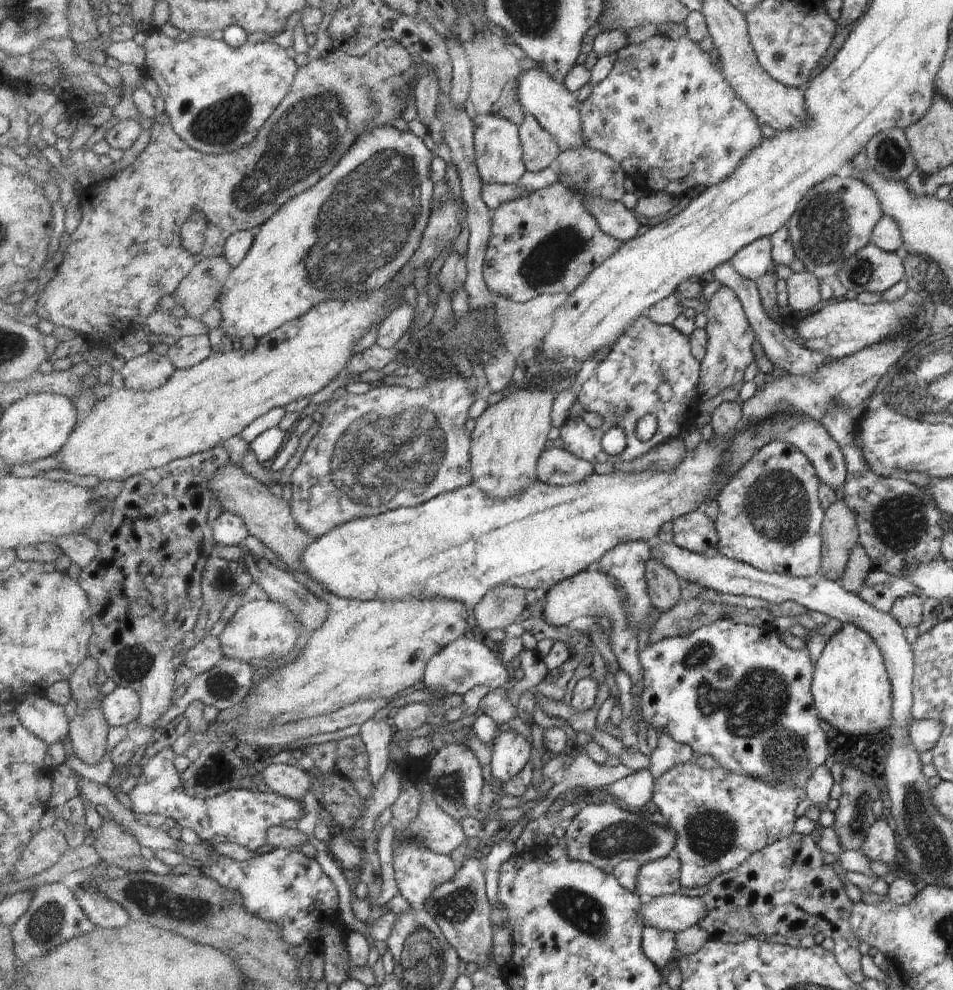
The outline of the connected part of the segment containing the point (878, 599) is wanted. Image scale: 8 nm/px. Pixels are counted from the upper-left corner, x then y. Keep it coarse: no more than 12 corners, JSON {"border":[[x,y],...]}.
{"border":[[873,570],[855,594],[879,612],[905,594],[907,580]]}

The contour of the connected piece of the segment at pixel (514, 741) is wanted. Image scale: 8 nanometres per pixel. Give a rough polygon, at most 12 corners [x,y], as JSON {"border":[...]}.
{"border":[[502,727],[492,750],[496,785],[532,759],[531,740]]}

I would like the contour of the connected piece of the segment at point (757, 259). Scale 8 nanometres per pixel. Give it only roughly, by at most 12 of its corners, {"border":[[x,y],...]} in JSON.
{"border":[[770,240],[745,246],[733,268],[757,283],[772,267]]}

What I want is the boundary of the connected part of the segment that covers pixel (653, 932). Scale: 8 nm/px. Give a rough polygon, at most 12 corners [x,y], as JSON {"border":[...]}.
{"border":[[643,930],[643,952],[662,973],[677,947],[675,932]]}

